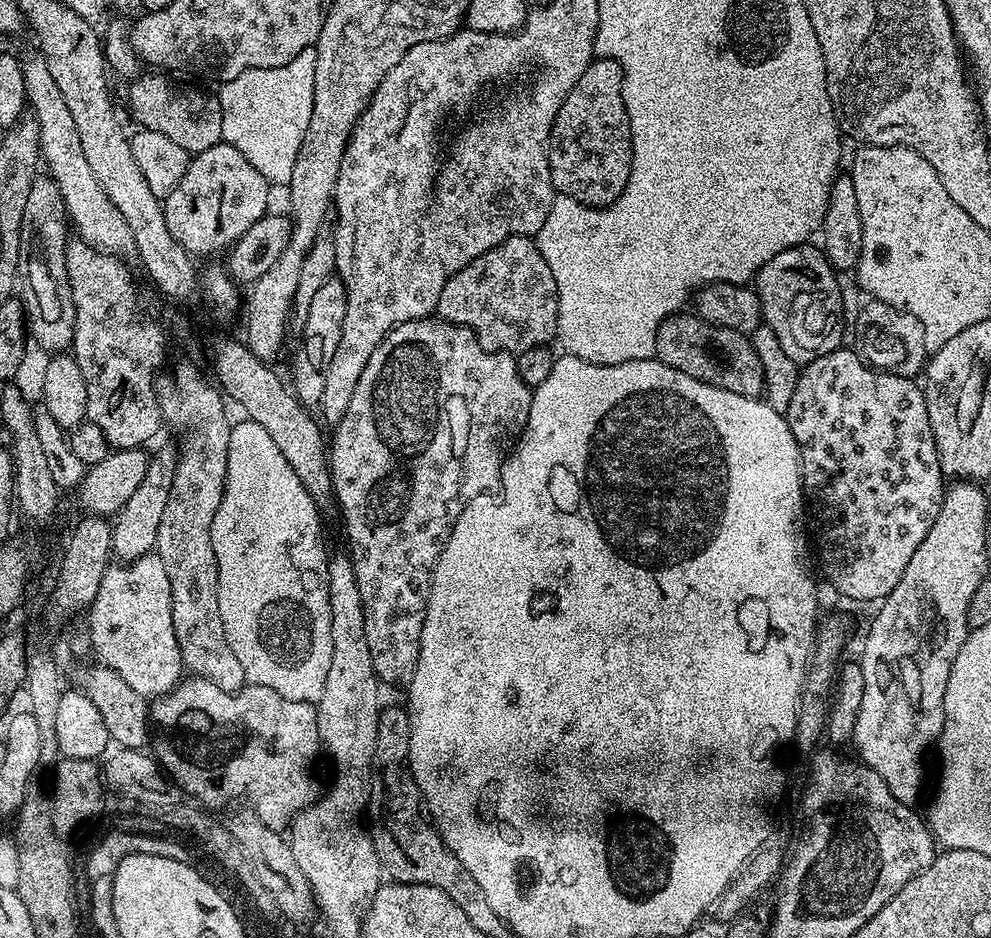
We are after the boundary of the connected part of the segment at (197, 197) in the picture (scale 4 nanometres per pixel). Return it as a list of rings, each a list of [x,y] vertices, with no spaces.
[[[223,142],[215,144],[210,146],[210,150],[195,153],[191,157],[182,182],[178,182],[172,193],[163,197],[166,226],[176,243],[181,244],[193,257],[206,256],[224,247],[227,249],[236,243],[239,236],[246,234],[246,230],[250,230],[250,226],[254,226],[258,218],[262,218],[269,211],[268,191],[270,185],[267,178],[254,166],[250,166],[250,162],[246,162],[246,158],[238,149]]]

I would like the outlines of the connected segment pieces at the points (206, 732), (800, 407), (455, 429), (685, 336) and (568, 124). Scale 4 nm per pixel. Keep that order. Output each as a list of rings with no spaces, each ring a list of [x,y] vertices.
[[[193,675],[181,679],[168,695],[151,701],[150,720],[168,735],[168,740],[160,744],[160,767],[171,783],[186,794],[196,796],[205,809],[224,808],[235,800],[245,800],[248,803],[245,805],[262,818],[266,826],[284,830],[317,795],[312,767],[316,764],[316,755],[321,755],[322,745],[315,704],[282,698],[282,694],[261,684],[249,683],[238,694],[227,692]]]
[[[836,348],[800,368],[786,419],[800,447],[806,504],[820,523],[820,564],[825,578],[852,600],[880,602],[898,586],[914,550],[930,534],[944,501],[946,477],[940,470],[923,387],[915,379],[869,366],[859,351],[849,348]]]
[[[439,318],[411,320],[399,324],[389,332],[384,340],[370,354],[370,362],[366,362],[366,370],[358,378],[358,386],[354,386],[354,394],[350,398],[350,406],[346,406],[346,414],[335,425],[332,438],[330,436],[330,467],[332,470],[332,491],[335,503],[340,503],[340,512],[344,515],[344,532],[348,535],[347,551],[352,557],[354,578],[358,582],[358,594],[362,594],[364,621],[366,622],[366,646],[370,646],[370,658],[376,671],[376,679],[381,685],[400,684],[406,686],[412,681],[412,675],[418,662],[418,650],[424,625],[424,611],[428,605],[428,586],[432,582],[432,572],[436,569],[436,560],[444,544],[452,532],[454,522],[462,514],[462,510],[476,496],[483,496],[497,487],[500,471],[508,459],[510,449],[520,439],[524,431],[533,389],[518,374],[516,356],[511,352],[494,352],[484,348],[480,339],[468,328],[458,324],[449,324]]]
[[[673,314],[660,323],[656,332],[655,359],[674,370],[682,370],[682,374],[690,374],[690,378],[698,378],[698,382],[730,390],[739,396],[759,397],[764,391],[764,371],[754,354],[751,339],[732,328],[708,324],[695,314],[684,315]]]
[[[593,59],[588,69],[574,82],[562,102],[548,139],[548,161],[552,187],[561,196],[574,198],[589,208],[607,208],[622,194],[632,169],[632,131],[622,98],[622,66],[616,60]]]

